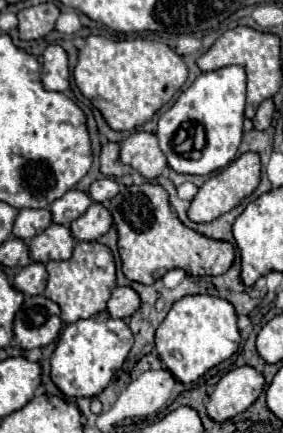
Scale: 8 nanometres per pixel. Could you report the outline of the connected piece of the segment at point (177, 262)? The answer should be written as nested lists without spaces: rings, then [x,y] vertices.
[[[145,182],[141,186],[123,186],[121,192],[107,202],[107,208],[119,232],[119,254],[129,280],[153,284],[173,268],[183,268],[191,276],[217,276],[227,272],[235,260],[231,242],[207,238],[187,228],[173,214],[169,194],[161,184]]]

